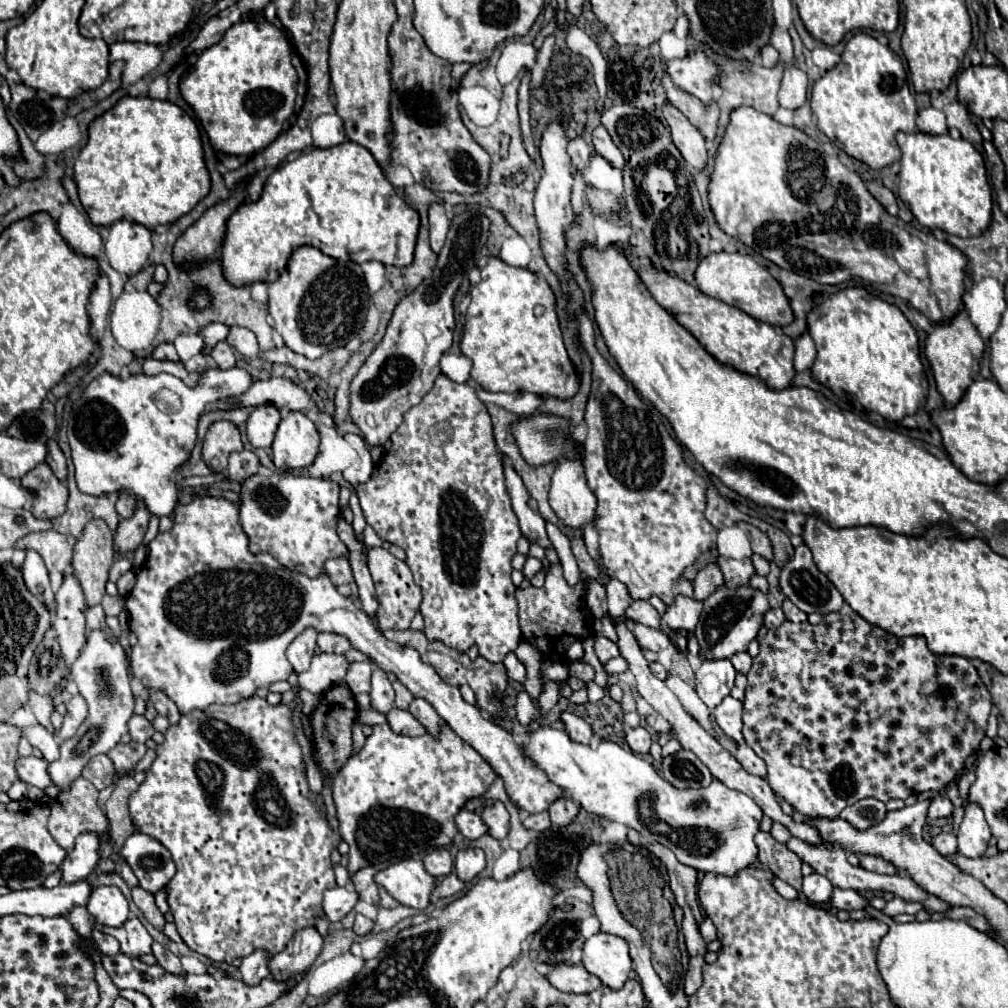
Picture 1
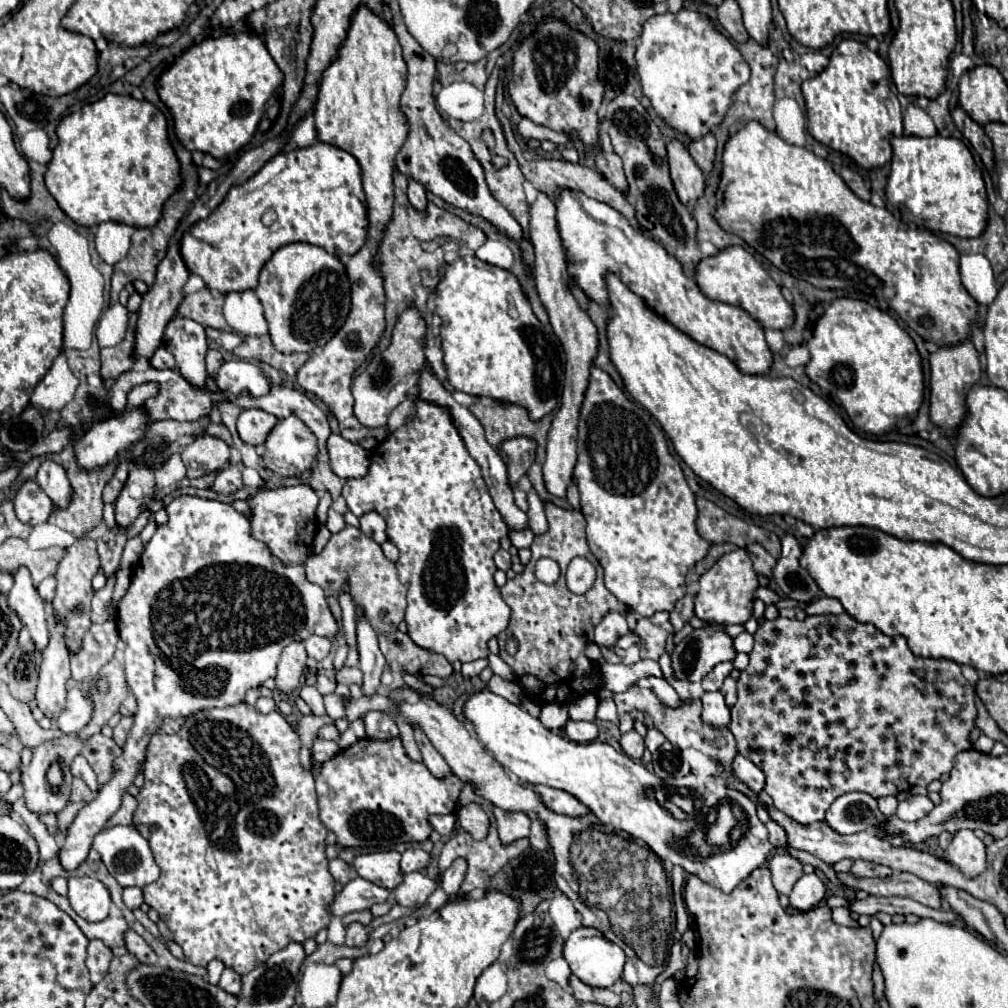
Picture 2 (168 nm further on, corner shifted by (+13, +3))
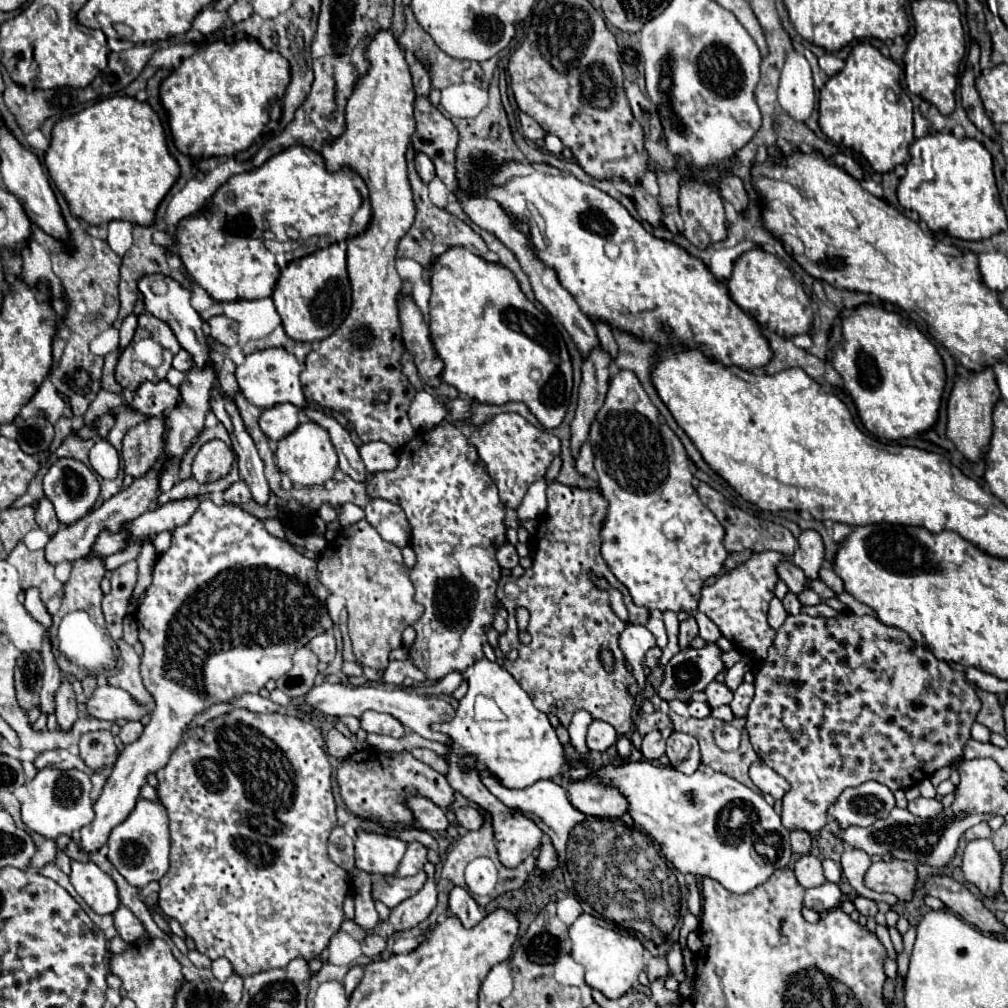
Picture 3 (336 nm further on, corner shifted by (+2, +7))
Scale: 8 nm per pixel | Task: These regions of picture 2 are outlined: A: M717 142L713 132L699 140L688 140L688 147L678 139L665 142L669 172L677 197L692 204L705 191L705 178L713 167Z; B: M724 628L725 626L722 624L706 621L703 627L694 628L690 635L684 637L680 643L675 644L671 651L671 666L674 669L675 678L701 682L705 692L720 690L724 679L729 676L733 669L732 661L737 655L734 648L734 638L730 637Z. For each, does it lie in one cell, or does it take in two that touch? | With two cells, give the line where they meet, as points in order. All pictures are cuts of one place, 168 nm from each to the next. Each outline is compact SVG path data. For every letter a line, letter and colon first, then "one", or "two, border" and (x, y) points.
A: two, border (687, 147), (687, 151), (692, 159), (706, 174)
B: two, border (731, 662), (729, 660), (718, 662), (701, 681)

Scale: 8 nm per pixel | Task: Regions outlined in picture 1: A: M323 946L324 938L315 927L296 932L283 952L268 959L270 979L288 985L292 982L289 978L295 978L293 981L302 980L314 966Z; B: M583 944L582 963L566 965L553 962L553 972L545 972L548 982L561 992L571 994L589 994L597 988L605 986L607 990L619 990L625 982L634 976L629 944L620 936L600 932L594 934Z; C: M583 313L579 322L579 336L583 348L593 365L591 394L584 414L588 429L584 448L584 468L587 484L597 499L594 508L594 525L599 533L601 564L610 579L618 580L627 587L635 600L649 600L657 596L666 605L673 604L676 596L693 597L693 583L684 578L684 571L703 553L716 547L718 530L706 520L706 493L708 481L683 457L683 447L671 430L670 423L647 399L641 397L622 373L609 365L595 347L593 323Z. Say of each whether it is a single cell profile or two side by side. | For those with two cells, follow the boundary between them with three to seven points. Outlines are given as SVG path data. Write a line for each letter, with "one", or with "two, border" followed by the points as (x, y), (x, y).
A: one
B: two, border (582, 963), (592, 975), (604, 985)
C: one

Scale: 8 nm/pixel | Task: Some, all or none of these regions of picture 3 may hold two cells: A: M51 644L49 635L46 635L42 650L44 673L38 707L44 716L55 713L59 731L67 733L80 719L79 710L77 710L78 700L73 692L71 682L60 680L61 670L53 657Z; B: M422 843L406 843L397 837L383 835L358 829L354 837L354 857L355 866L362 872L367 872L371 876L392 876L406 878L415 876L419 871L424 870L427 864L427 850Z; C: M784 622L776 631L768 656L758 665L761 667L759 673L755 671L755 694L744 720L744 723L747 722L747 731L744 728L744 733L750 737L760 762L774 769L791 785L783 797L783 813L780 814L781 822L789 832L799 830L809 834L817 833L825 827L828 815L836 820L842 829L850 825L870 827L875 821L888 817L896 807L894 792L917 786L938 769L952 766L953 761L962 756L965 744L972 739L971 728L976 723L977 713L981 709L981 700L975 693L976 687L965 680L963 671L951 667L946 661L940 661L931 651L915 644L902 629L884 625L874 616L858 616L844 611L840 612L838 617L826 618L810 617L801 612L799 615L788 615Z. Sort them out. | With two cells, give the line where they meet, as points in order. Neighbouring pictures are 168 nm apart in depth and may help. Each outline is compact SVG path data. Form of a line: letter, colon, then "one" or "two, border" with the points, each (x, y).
A: two, border (62, 682), (54, 696), (54, 712)
B: two, border (408, 844), (400, 860), (392, 875)
C: two, border (893, 792), (885, 784), (872, 779), (854, 786), (848, 786), (827, 808), (828, 814)

